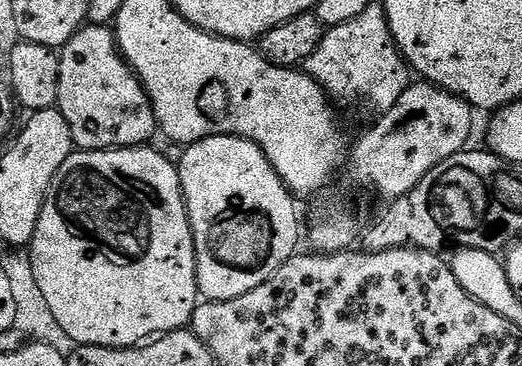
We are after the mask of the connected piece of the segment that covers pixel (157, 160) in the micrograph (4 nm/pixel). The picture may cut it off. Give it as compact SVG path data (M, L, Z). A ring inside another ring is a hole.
M138 147L135 149L87 149L84 151L74 151L67 159L67 163L63 163L63 167L59 167L59 171L55 175L55 179L51 183L51 187L45 196L43 203L43 211L39 215L39 223L35 227L35 235L33 241L27 246L27 254L30 265L34 269L35 282L38 283L39 288L43 291L43 296L47 301L51 312L55 317L59 326L67 331L67 335L79 345L94 345L95 347L107 347L108 349L132 349L133 346L142 344L162 333L174 333L177 329L184 329L192 322L193 312L197 310L199 304L199 290L197 288L197 256L195 255L195 243L193 242L193 232L191 231L191 223L189 216L185 210L185 196L183 195L183 187L179 179L179 171L174 162L169 162L163 154L157 149L149 149L153 147Z

